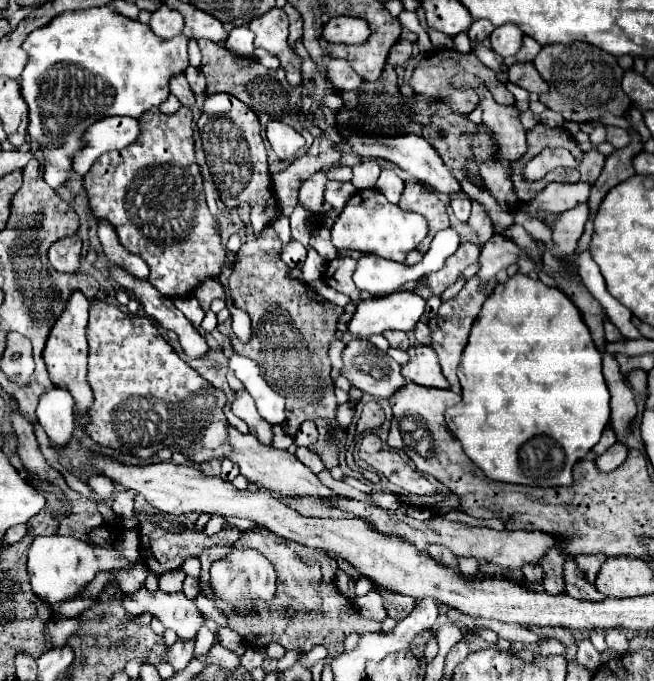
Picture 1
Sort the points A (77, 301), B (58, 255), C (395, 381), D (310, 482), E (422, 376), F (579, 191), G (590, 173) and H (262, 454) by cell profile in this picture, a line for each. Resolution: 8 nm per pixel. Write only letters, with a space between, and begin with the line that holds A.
A
B
C
D H
E
F
G

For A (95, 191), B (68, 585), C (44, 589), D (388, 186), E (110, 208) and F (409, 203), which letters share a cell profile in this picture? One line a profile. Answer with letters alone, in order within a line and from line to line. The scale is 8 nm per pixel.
A E
B C
D
F

